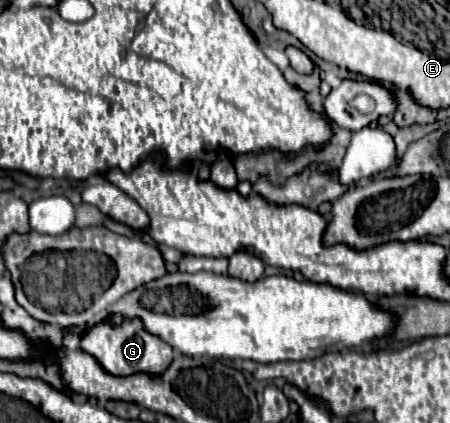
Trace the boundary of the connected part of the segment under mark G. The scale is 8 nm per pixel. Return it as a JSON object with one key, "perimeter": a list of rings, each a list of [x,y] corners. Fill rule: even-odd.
{"perimeter":[[[126,320],[120,326],[112,326],[110,322],[96,322],[90,332],[82,336],[80,348],[94,356],[94,360],[98,360],[98,364],[102,364],[102,368],[106,368],[106,372],[112,376],[130,376],[138,372],[150,372],[150,376],[158,376],[162,368],[170,366],[174,356],[174,350],[158,336],[148,334],[140,320]]]}

